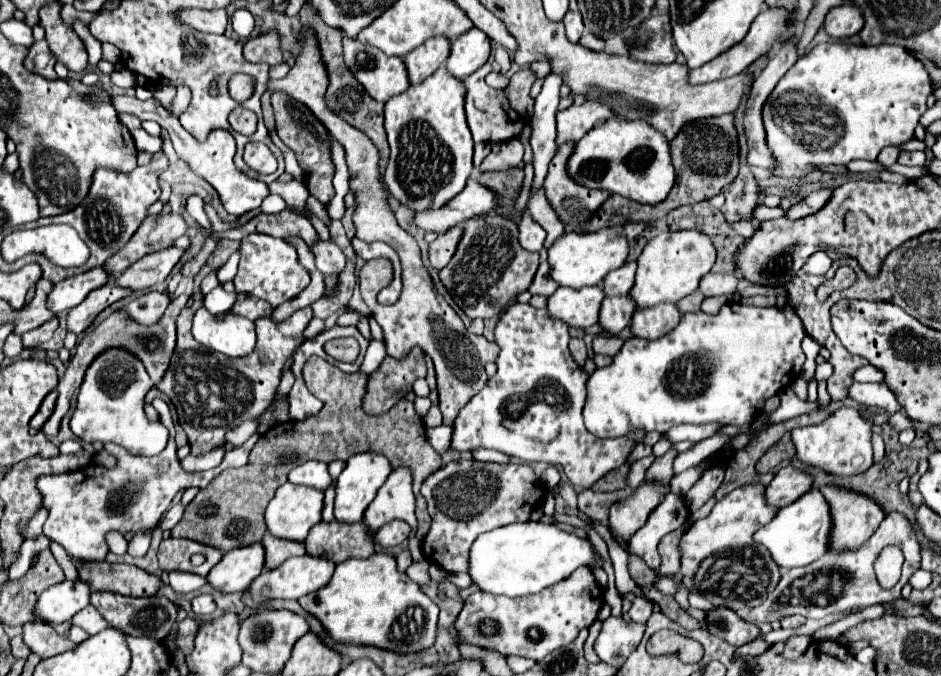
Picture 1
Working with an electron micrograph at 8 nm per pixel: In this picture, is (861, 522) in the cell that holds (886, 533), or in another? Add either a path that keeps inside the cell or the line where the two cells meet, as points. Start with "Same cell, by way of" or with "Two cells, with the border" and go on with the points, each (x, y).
Two cells, with the border (830, 549), (843, 551), (844, 549), (860, 548), (875, 533), (879, 524), (885, 519), (886, 513)

